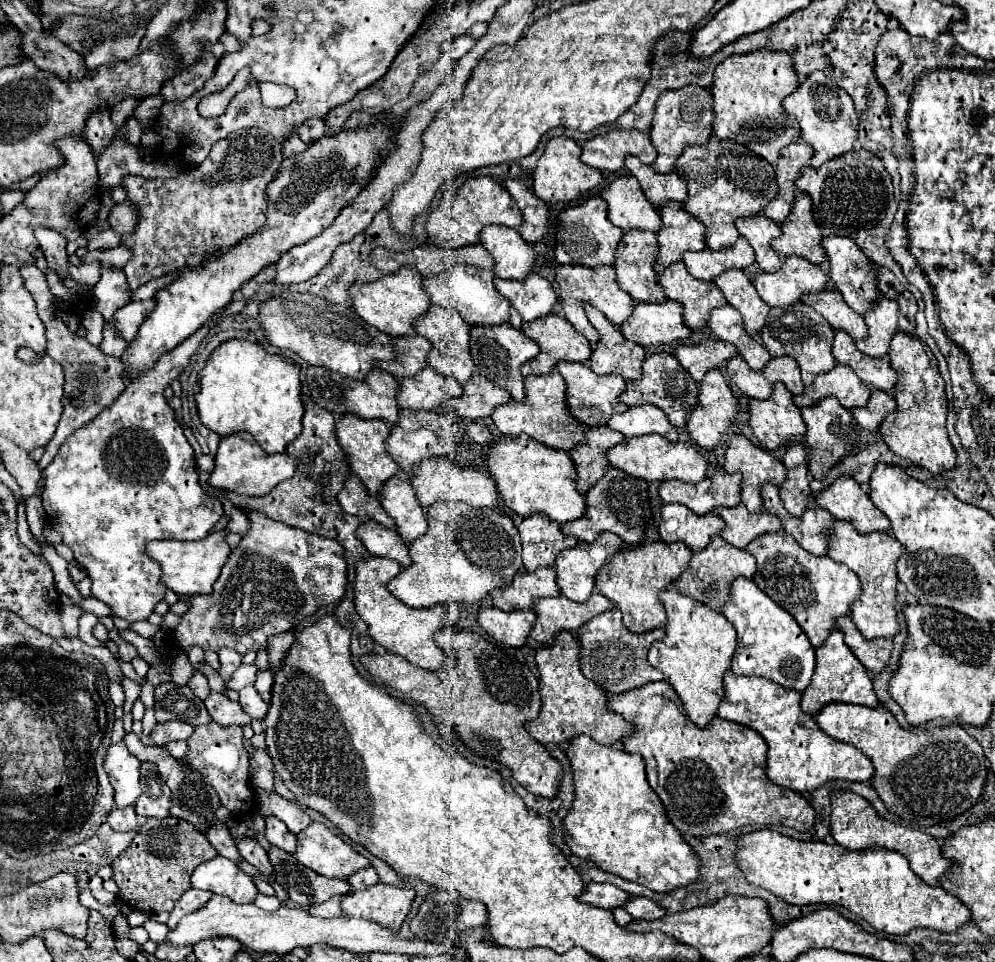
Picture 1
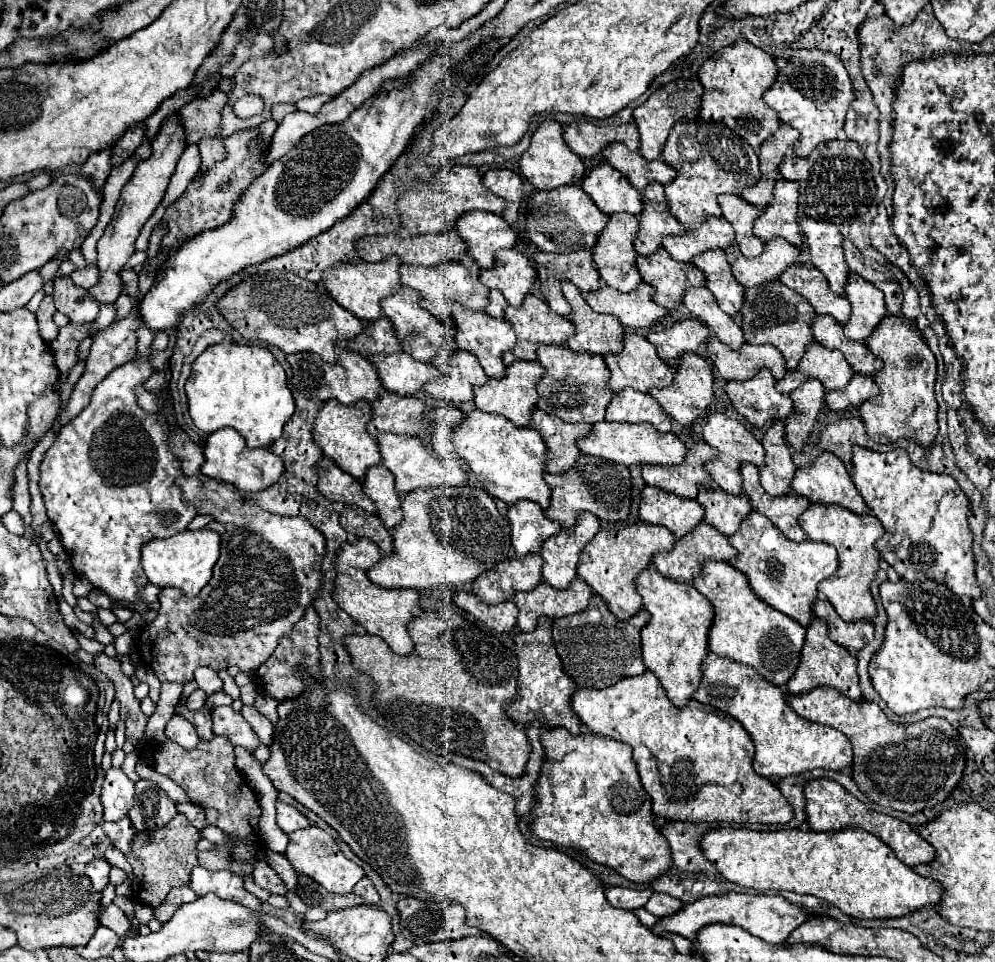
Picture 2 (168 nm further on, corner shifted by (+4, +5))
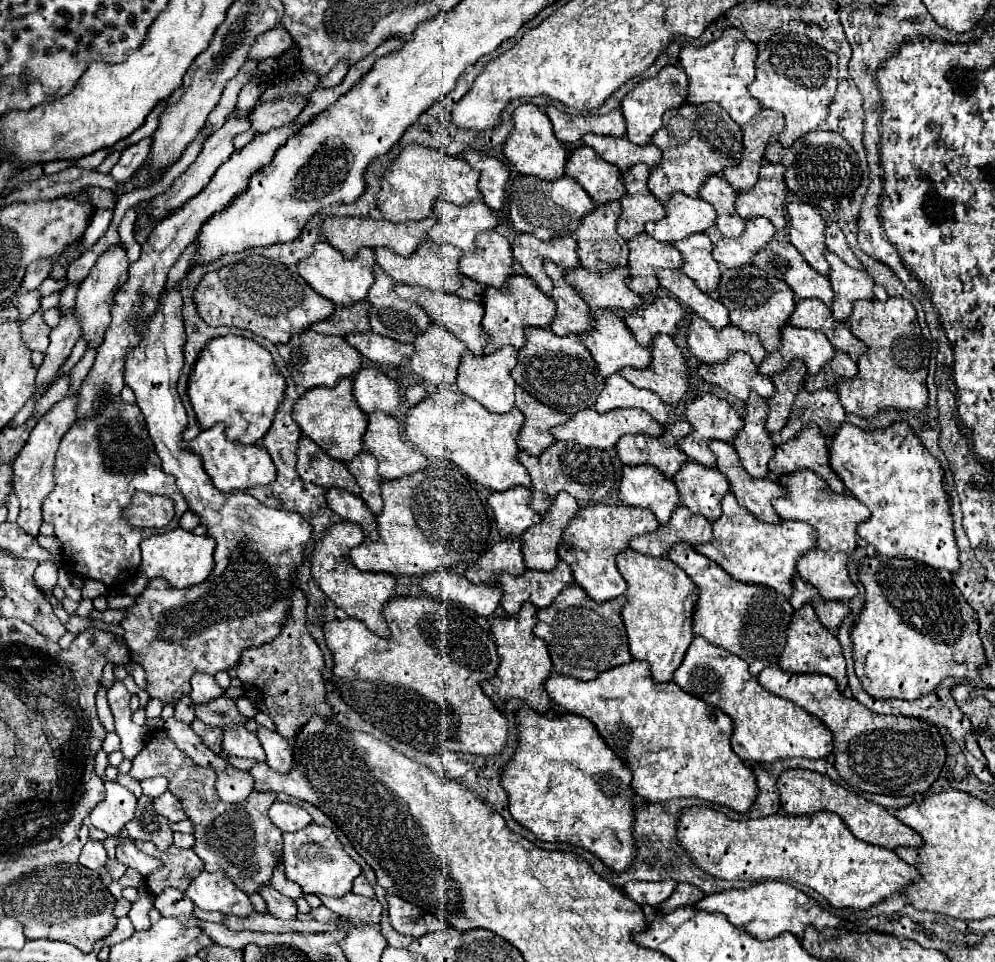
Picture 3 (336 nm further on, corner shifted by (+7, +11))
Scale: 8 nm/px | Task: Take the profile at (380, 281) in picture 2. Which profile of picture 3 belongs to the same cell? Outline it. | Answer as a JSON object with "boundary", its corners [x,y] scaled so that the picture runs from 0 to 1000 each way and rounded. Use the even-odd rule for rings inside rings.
{"boundary":[[[320,252],[316,256],[316,262],[310,270],[302,270],[299,277],[299,285],[306,287],[306,291],[326,310],[334,312],[340,318],[350,318],[356,314],[362,314],[368,310],[370,299],[376,293],[376,285],[374,285],[374,277],[378,274],[376,268],[376,260],[374,258],[364,258],[358,262],[358,266],[354,270],[348,270],[338,258],[334,258],[328,252]]]}

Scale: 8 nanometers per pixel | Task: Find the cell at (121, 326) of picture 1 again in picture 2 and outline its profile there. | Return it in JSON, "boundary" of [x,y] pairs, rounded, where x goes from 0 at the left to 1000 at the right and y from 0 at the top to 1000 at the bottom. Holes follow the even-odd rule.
{"boundary":[[[134,320],[134,322],[130,324],[130,328],[112,335],[106,343],[102,343],[102,345],[97,345],[97,347],[93,349],[93,360],[91,360],[91,368],[89,368],[89,372],[87,372],[85,387],[83,387],[83,391],[77,395],[77,399],[75,399],[75,403],[73,403],[71,416],[69,416],[67,424],[65,424],[65,428],[61,430],[61,441],[67,441],[71,435],[75,435],[75,430],[79,430],[79,428],[87,422],[93,403],[95,403],[112,385],[116,385],[118,380],[122,380],[122,378],[126,378],[126,376],[130,376],[132,372],[138,370],[138,341],[140,341],[140,339],[142,339],[142,331],[140,331],[140,324]]]}

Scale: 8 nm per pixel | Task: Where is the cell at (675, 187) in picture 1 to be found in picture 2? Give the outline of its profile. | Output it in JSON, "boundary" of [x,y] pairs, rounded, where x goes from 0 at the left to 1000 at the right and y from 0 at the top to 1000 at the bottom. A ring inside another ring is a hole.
{"boundary":[[[614,150],[604,160],[610,168],[614,168],[614,173],[626,179],[642,200],[646,200],[654,189],[670,191],[680,183],[678,175],[664,164],[660,164],[658,168],[650,168],[642,158],[634,158],[626,150]]]}

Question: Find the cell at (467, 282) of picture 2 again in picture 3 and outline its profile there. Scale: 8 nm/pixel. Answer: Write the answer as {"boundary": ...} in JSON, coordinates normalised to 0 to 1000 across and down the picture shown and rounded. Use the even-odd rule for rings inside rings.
{"boundary":[[[426,249],[416,264],[404,268],[402,264],[398,264],[396,260],[390,258],[376,258],[378,264],[378,272],[384,277],[386,283],[390,283],[390,287],[394,287],[394,291],[398,293],[406,293],[406,295],[422,295],[430,301],[434,301],[434,291],[436,287],[444,289],[444,299],[448,304],[458,304],[462,299],[462,283],[460,283],[460,270],[464,266],[464,262],[452,254],[436,254],[434,249]]]}

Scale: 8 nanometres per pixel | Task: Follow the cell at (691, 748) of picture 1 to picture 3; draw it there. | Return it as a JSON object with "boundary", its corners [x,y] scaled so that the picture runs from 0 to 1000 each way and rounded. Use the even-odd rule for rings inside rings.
{"boundary":[[[635,686],[627,692],[605,699],[593,709],[575,707],[575,703],[551,703],[547,709],[551,723],[567,738],[591,746],[607,771],[623,786],[623,790],[635,802],[635,821],[651,834],[669,834],[673,830],[704,830],[718,836],[732,838],[740,844],[752,844],[756,832],[760,832],[760,811],[756,811],[756,800],[736,782],[736,746],[722,736],[708,732],[691,723],[685,715],[673,709],[657,709],[653,703],[653,692],[647,686]]]}

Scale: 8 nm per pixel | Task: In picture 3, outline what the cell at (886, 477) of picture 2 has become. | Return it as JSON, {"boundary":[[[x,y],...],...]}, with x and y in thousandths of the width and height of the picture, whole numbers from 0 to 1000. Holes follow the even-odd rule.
{"boundary":[[[898,439],[890,445],[878,447],[866,447],[858,441],[846,441],[832,464],[832,476],[834,486],[848,501],[850,509],[874,528],[876,536],[870,543],[864,543],[860,553],[866,561],[876,565],[884,578],[909,578],[925,582],[937,590],[949,590],[953,595],[963,593],[963,568],[957,551],[953,514],[947,503],[949,489],[945,486],[945,480],[927,464],[923,453],[911,439]]]}

